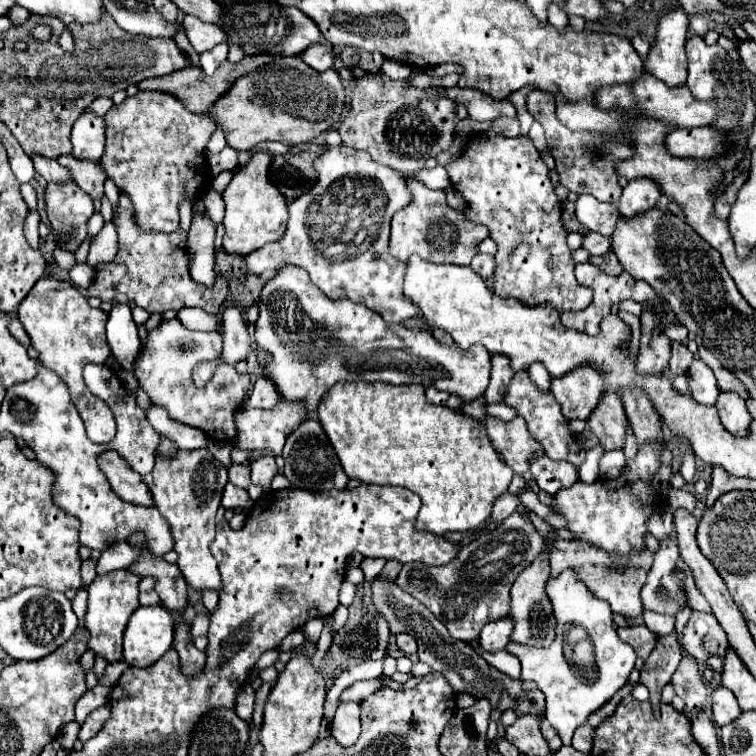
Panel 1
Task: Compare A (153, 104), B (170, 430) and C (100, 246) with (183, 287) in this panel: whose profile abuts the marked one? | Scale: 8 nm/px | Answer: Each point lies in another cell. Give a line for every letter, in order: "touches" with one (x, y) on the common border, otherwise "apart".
A: touches (138, 225)
B: apart
C: touches (117, 248)

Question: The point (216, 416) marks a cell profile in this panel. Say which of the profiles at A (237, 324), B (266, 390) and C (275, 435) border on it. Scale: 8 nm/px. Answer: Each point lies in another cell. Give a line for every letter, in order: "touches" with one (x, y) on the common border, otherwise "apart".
A: touches (221, 348)
B: touches (249, 390)
C: touches (235, 424)

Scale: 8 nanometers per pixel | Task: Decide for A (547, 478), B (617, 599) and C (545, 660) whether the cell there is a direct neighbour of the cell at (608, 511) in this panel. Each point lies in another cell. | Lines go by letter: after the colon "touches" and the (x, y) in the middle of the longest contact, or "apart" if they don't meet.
A: touches (566, 487)
B: touches (594, 545)
C: apart

